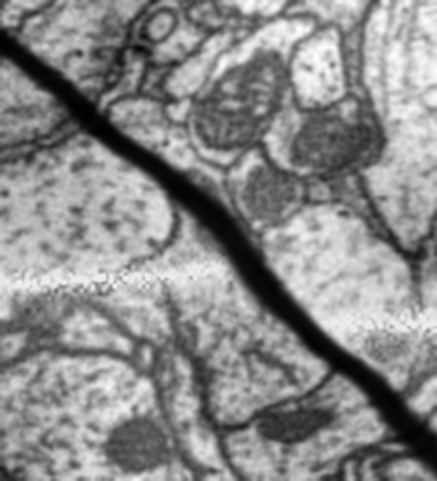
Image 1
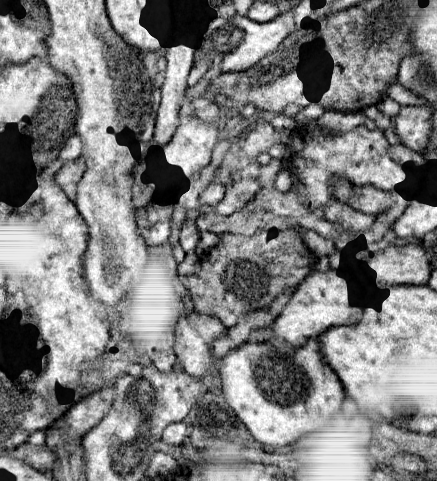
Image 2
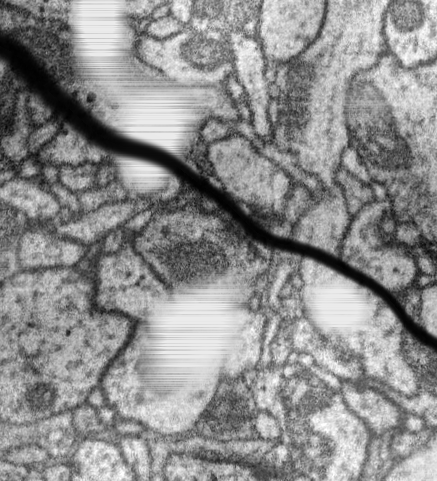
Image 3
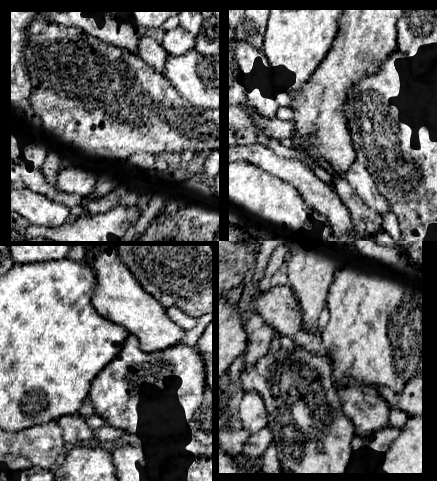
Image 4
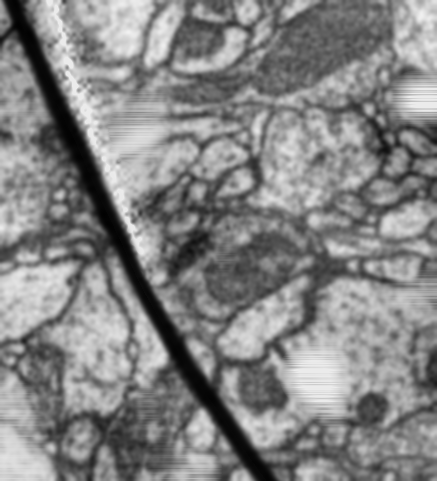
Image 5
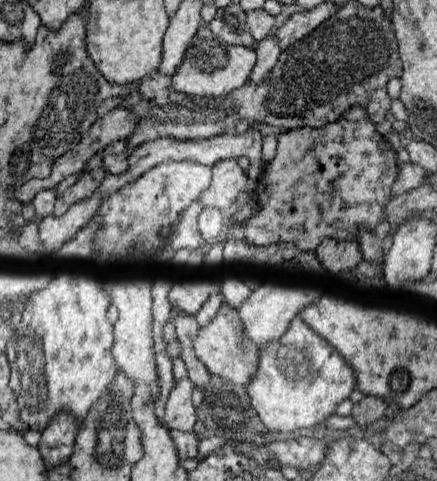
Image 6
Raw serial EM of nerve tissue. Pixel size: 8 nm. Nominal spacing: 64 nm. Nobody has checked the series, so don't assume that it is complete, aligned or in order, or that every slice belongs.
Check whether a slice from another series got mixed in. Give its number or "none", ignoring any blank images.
1

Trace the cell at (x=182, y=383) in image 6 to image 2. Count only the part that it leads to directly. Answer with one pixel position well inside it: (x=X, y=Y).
(x=174, y=434)

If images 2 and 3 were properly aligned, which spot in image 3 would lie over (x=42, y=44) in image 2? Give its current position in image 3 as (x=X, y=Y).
(x=387, y=53)

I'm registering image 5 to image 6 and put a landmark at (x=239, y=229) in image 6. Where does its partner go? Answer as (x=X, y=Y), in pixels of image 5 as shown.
(x=227, y=197)

